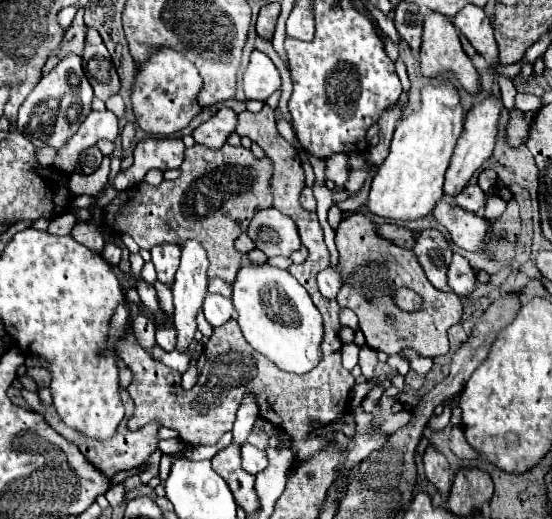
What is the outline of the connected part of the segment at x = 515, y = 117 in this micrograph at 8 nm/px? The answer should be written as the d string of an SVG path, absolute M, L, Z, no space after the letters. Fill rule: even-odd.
M512 112L512 120L508 124L508 142L512 146L518 146L518 142L522 142L528 136L528 122L522 118L522 112Z

